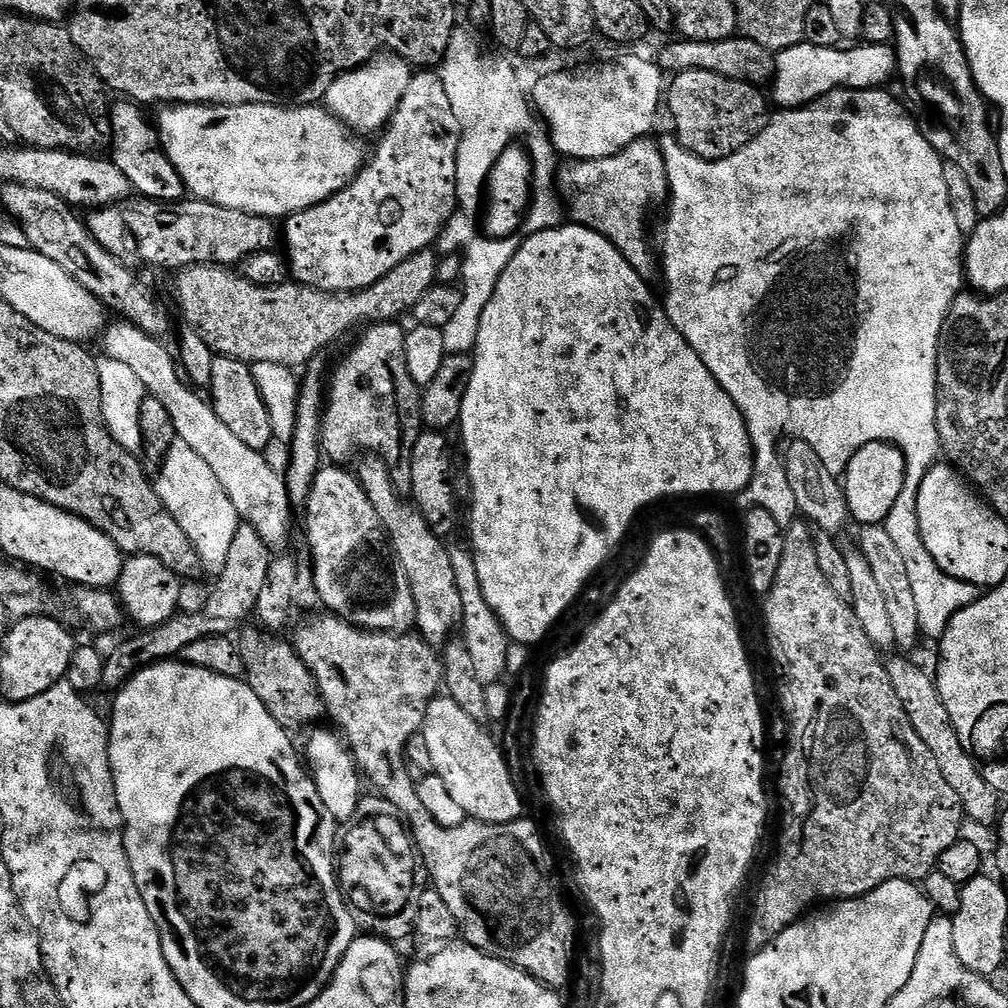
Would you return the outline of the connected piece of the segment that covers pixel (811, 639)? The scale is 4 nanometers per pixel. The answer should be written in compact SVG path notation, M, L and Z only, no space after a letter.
M793 522L787 525L782 546L782 562L778 562L774 586L766 593L765 600L768 601L764 604L764 624L768 627L767 651L776 648L776 654L770 658L771 663L780 660L777 669L784 668L784 672L792 676L792 680L788 680L788 703L782 706L783 711L788 714L790 724L812 724L812 728L804 728L804 732L796 728L796 736L800 736L800 744L804 744L804 756L812 760L812 764L808 764L808 772L812 772L812 788L816 788L816 808L812 808L812 820L808 820L808 828L804 828L804 832L808 832L808 836L804 836L804 844L792 844L792 848L784 848L784 856L774 856L772 865L769 866L768 873L756 892L756 905L752 908L752 921L748 924L748 948L752 954L761 952L770 941L778 938L778 934L782 934L782 930L796 923L809 909L821 902L852 900L856 896L865 896L870 890L891 880L922 882L930 873L936 871L936 863L938 858L942 858L943 852L949 846L954 846L956 840L961 839L963 832L960 831L963 830L964 824L966 825L962 802L958 794L954 794L954 789L947 784L946 778L942 778L942 770L938 767L934 754L930 754L926 742L922 742L914 726L910 726L910 718L906 718L906 710L902 710L902 702L898 702L898 694L894 694L894 686L890 686L885 661L880 661L881 653L872 645L870 638L866 638L866 630L862 630L862 622L858 622L851 603L838 598L838 594L834 594L834 590L830 590L830 585L826 583L826 577L818 567L818 557L814 554L813 535L813 529L807 523Z

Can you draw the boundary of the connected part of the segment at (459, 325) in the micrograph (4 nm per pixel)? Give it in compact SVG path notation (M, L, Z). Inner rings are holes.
M480 234L477 240L469 242L462 248L464 258L462 277L462 303L450 322L446 322L444 341L448 354L471 353L478 342L478 326L482 326L482 310L486 310L490 298L494 298L494 286L498 286L498 278L502 278L502 270L510 266L510 258L520 249L520 240L515 235L491 239Z

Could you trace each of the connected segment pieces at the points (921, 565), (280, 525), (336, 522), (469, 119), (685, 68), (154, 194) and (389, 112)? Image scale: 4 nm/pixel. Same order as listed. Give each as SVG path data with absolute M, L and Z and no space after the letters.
M897 507L894 513L894 521L896 520L894 535L898 542L898 551L906 562L910 586L914 590L914 599L918 609L918 626L927 639L929 636L932 642L936 642L948 629L948 623L952 621L954 614L958 614L963 608L973 604L982 595L982 592L975 584L956 580L936 565L934 558L930 558L930 550L926 550L926 546L922 542L915 507L904 507Z
M127 322L116 323L120 324L109 323L102 333L102 341L104 340L103 355L109 360L126 362L126 366L130 366L130 370L134 370L134 374L138 374L138 379L142 382L145 393L158 398L162 402L162 406L166 406L166 410L170 413L170 419L174 421L177 441L183 447L194 450L194 454L198 454L198 458L202 458L202 462L206 462L210 466L210 470L214 470L214 478L218 482L222 482L222 490L226 490L226 498L230 498L230 502L234 502L234 510L240 515L241 521L254 526L254 530L258 530L258 534L270 546L286 543L288 531L292 528L294 505L288 497L285 477L270 468L263 452L250 450L250 446L244 445L226 427L226 422L222 422L222 418L218 418L218 414L212 408L211 403L205 397L204 400L200 397L203 395L195 387L188 387L178 382L177 371L175 370L178 363L177 357L173 353L171 356L163 348L165 345L161 341L146 335L142 329L135 328Z
M344 466L321 467L313 482L306 510L309 512L308 548L312 551L312 584L324 603L321 605L332 615L340 616L346 623L366 632L411 633L416 626L416 615L410 582L406 582L406 574L392 552L384 524L374 506L370 506L366 490L355 475Z
M460 26L450 38L450 46L438 65L438 75L442 86L446 86L450 106L454 109L454 118L458 118L460 123L456 171L456 206L459 215L481 215L482 193L496 160L508 147L523 141L532 157L534 185L523 231L531 234L547 228L558 228L565 223L566 208L556 189L562 160L545 125L538 119L525 89L523 92L519 82L515 80L515 70L504 60L497 64L484 60L484 52L480 49L475 34Z
M739 34L714 42L676 38L673 44L668 44L661 50L658 63L660 71L665 74L706 70L710 74L722 74L722 78L730 78L734 82L746 82L757 86L771 85L776 73L774 53L766 46L758 46L758 42Z
M120 98L111 105L112 113L112 143L110 145L110 159L116 163L118 170L126 174L133 189L141 197L150 200L182 200L185 199L186 189L184 179L170 162L170 158L160 146L160 133L157 125L148 121L148 116L141 105L127 99Z
M377 54L367 60L353 72L344 72L330 86L323 98L332 115L337 116L353 133L379 133L398 110L398 102L402 102L402 94L410 87L414 75L413 65L400 56Z

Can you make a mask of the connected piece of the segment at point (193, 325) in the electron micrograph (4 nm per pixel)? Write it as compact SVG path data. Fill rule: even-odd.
M424 248L418 254L410 254L410 258L406 258L406 262L398 262L398 266L390 270L390 274L378 278L378 282L368 288L360 288L357 292L320 292L317 288L308 288L305 284L295 282L282 286L254 286L254 282L231 267L195 264L175 273L176 300L188 323L185 325L198 333L202 342L206 342L206 346L210 346L215 355L238 358L249 366L258 362L278 362L278 366L300 370L317 359L323 348L330 347L335 340L342 339L351 328L356 328L359 324L371 326L399 321L399 316L407 317L412 308L418 306L418 298L437 283L440 256L434 253L432 248Z

